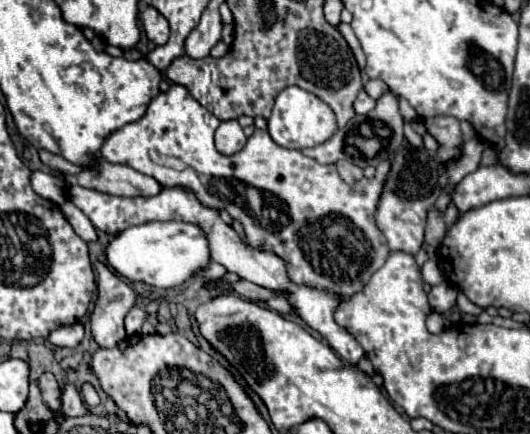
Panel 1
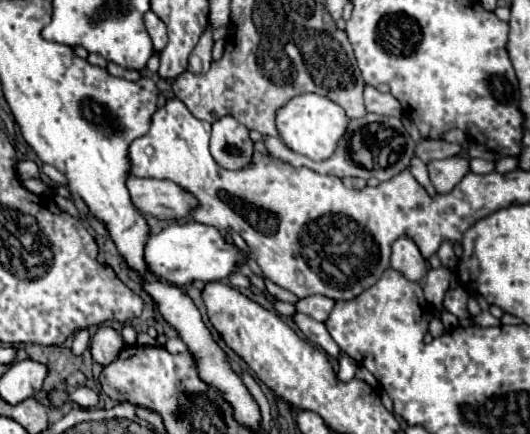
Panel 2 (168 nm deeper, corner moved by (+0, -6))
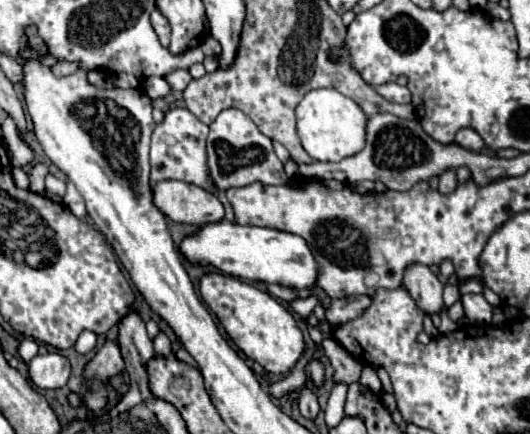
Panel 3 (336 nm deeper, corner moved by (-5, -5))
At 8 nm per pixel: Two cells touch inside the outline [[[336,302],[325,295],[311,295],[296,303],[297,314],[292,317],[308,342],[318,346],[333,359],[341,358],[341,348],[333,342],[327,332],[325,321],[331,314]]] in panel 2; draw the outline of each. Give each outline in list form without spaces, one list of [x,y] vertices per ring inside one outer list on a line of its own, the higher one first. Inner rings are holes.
[[[311,295],[300,299],[296,303],[296,307],[299,313],[309,315],[309,318],[325,323],[335,304],[333,299],[325,297],[325,295]]]
[[[299,312],[292,318],[301,329],[300,331],[303,332],[303,335],[307,337],[308,342],[318,346],[320,350],[335,360],[341,358],[341,348],[337,346],[337,343],[333,342],[333,338],[330,338],[325,323],[315,321],[315,319],[309,318],[309,315]]]

